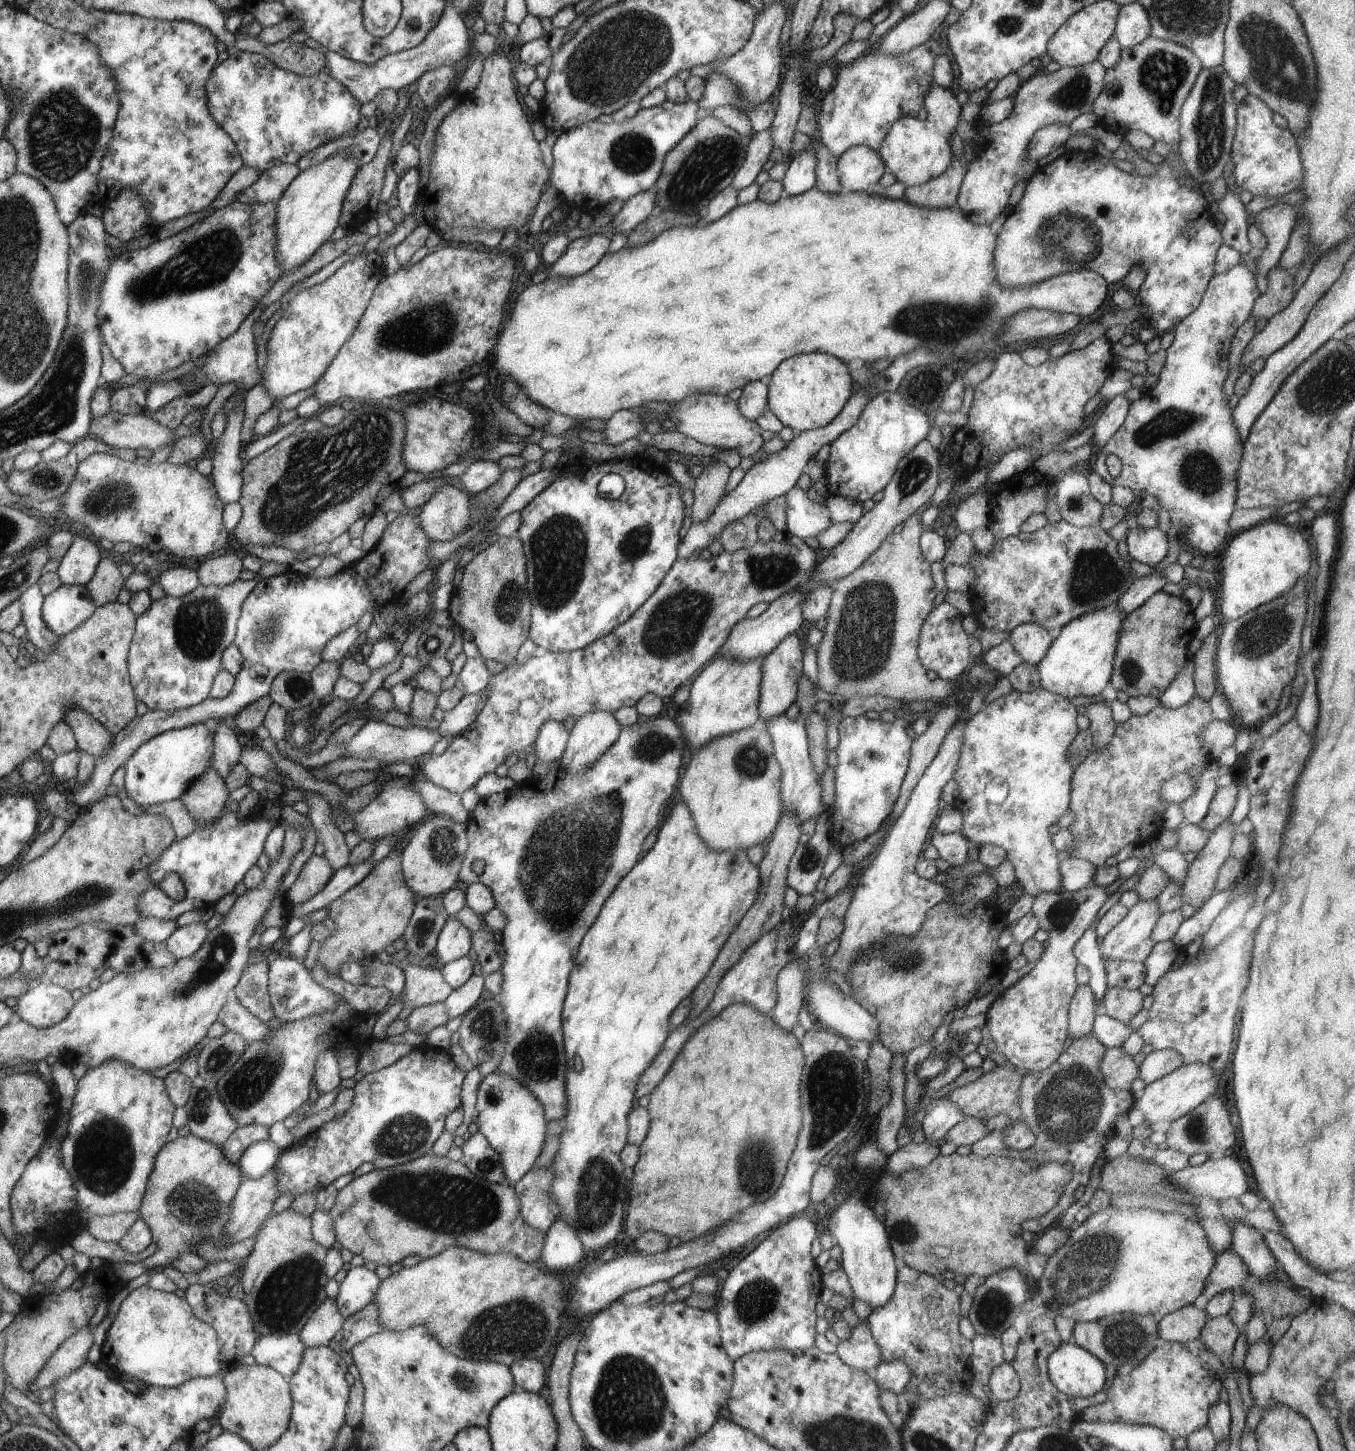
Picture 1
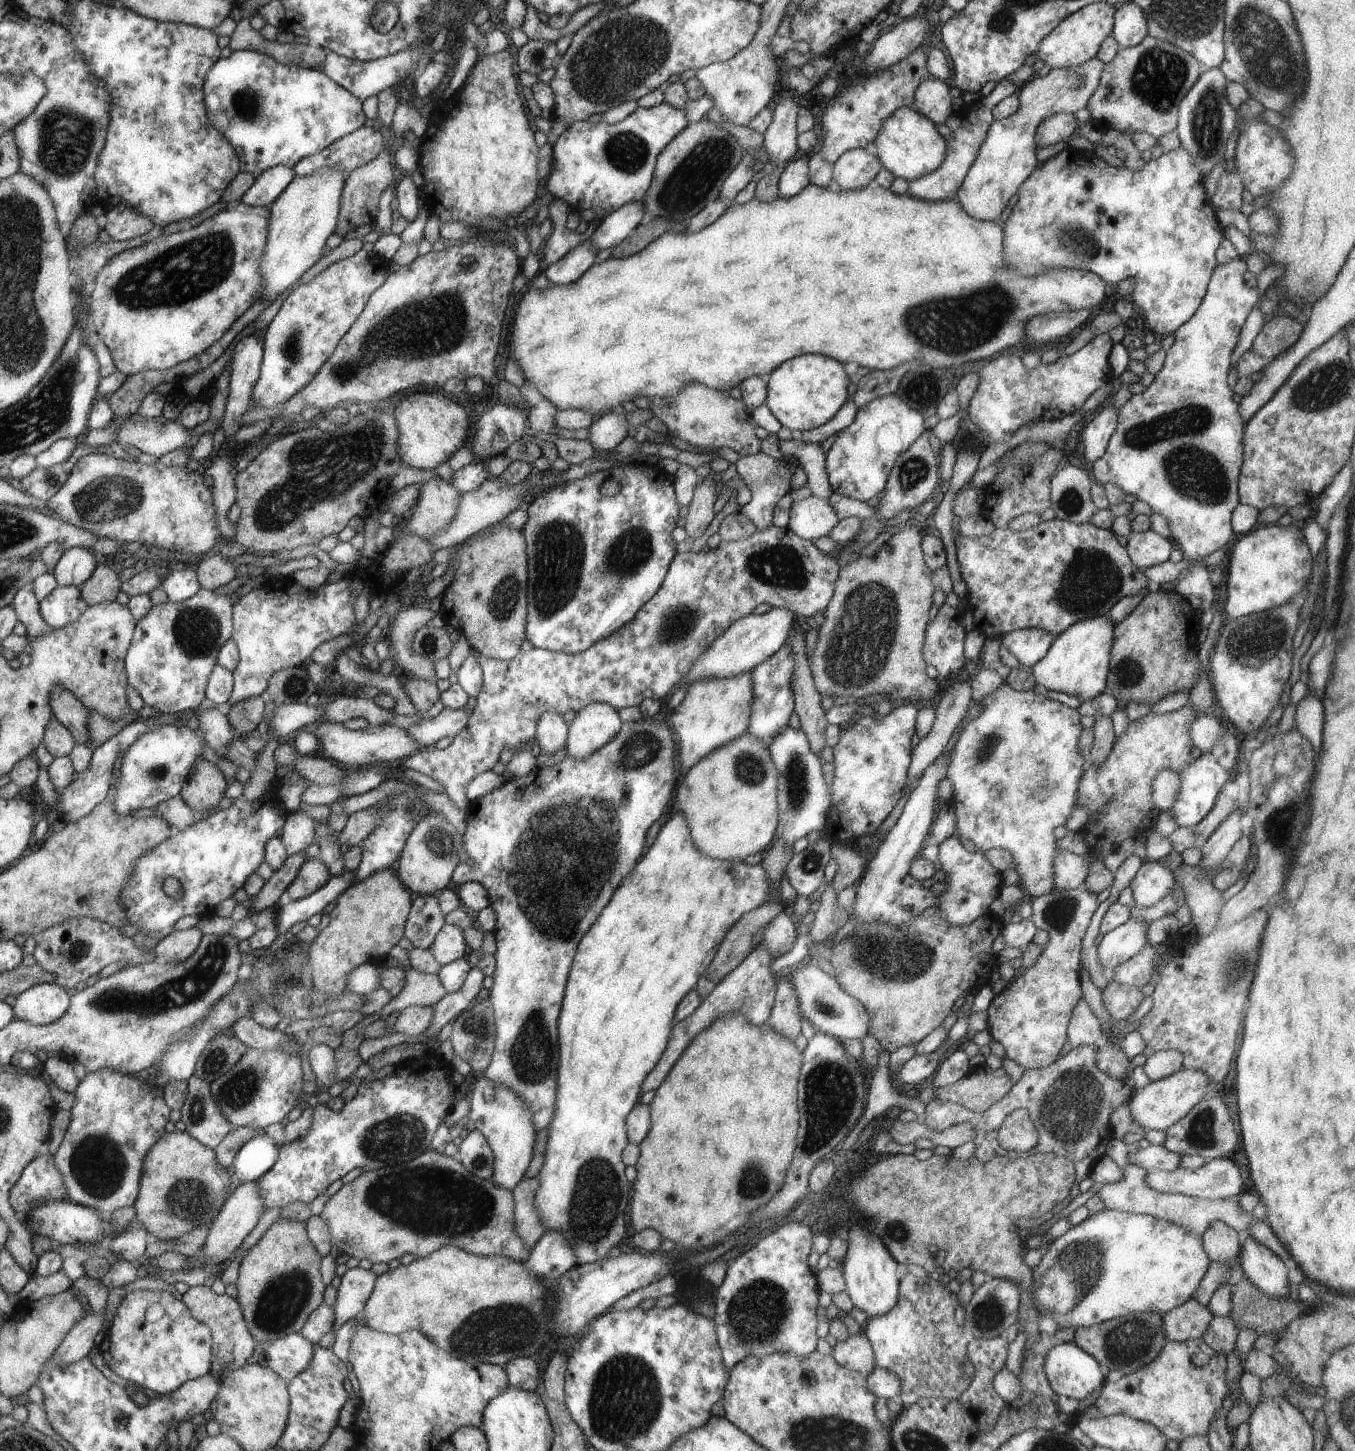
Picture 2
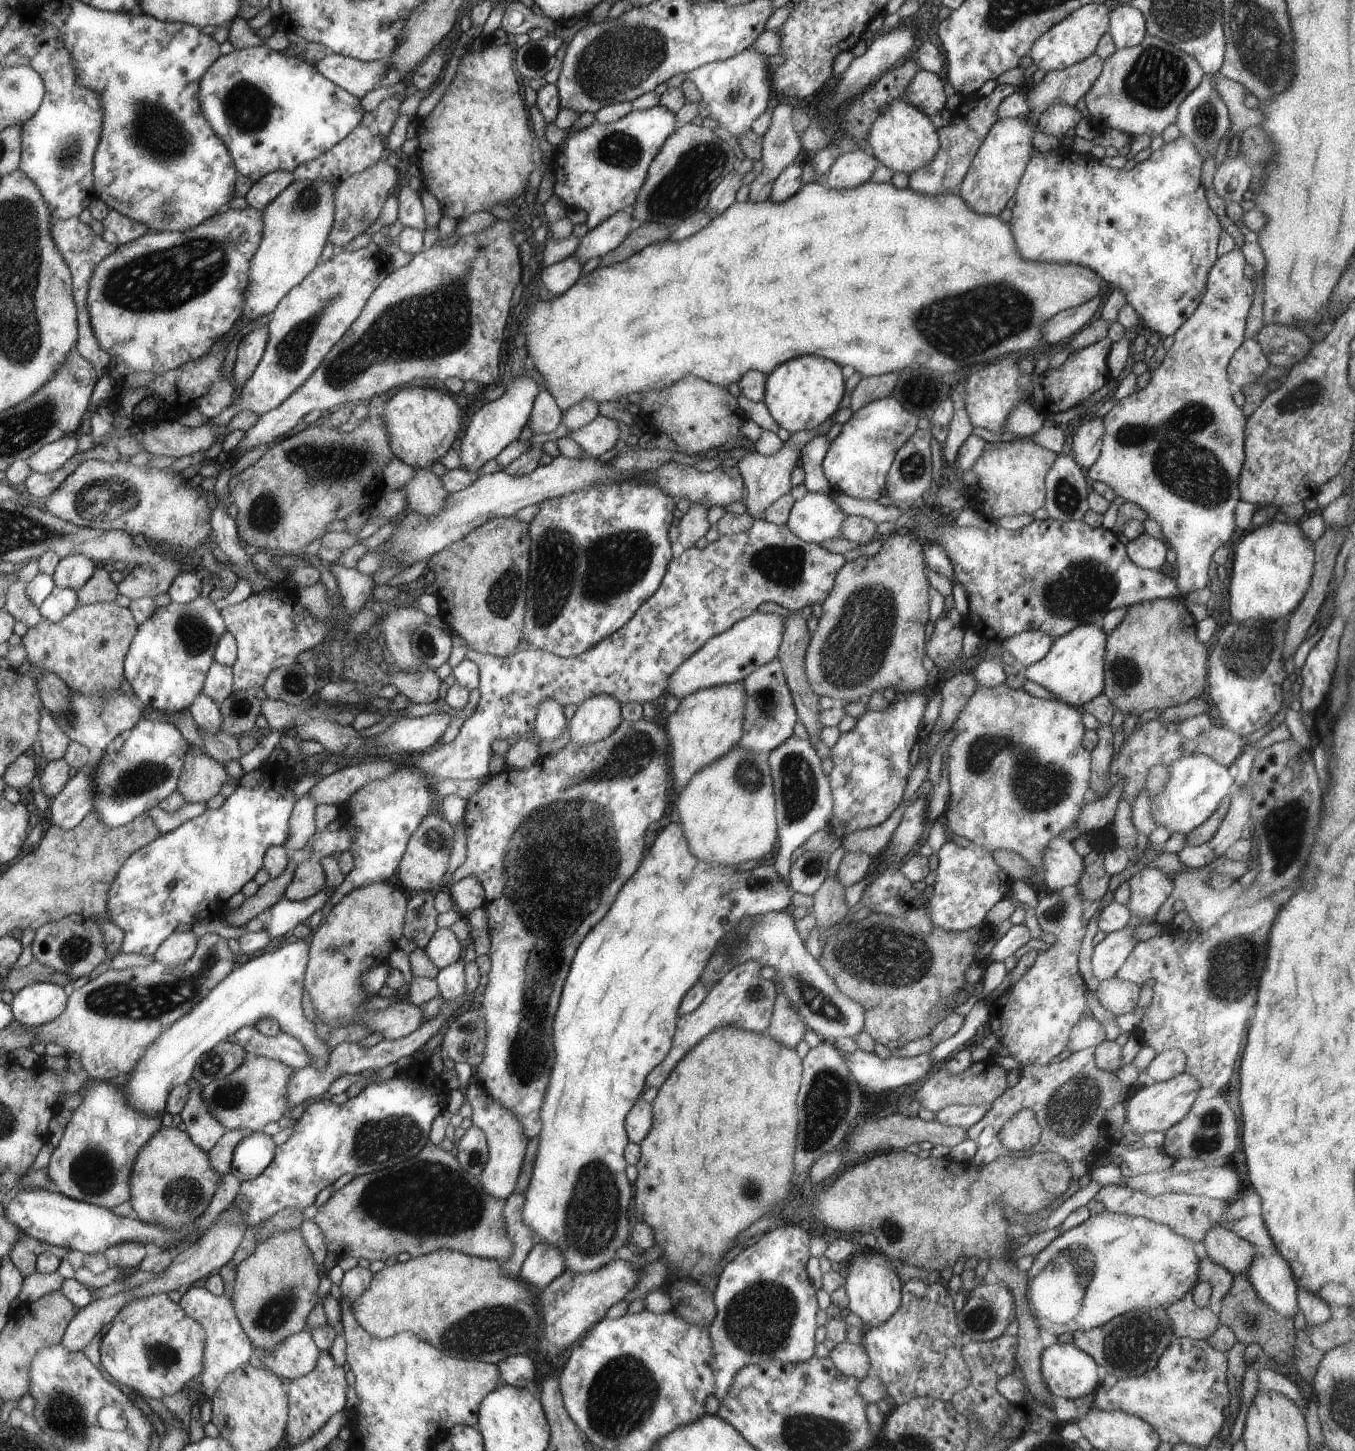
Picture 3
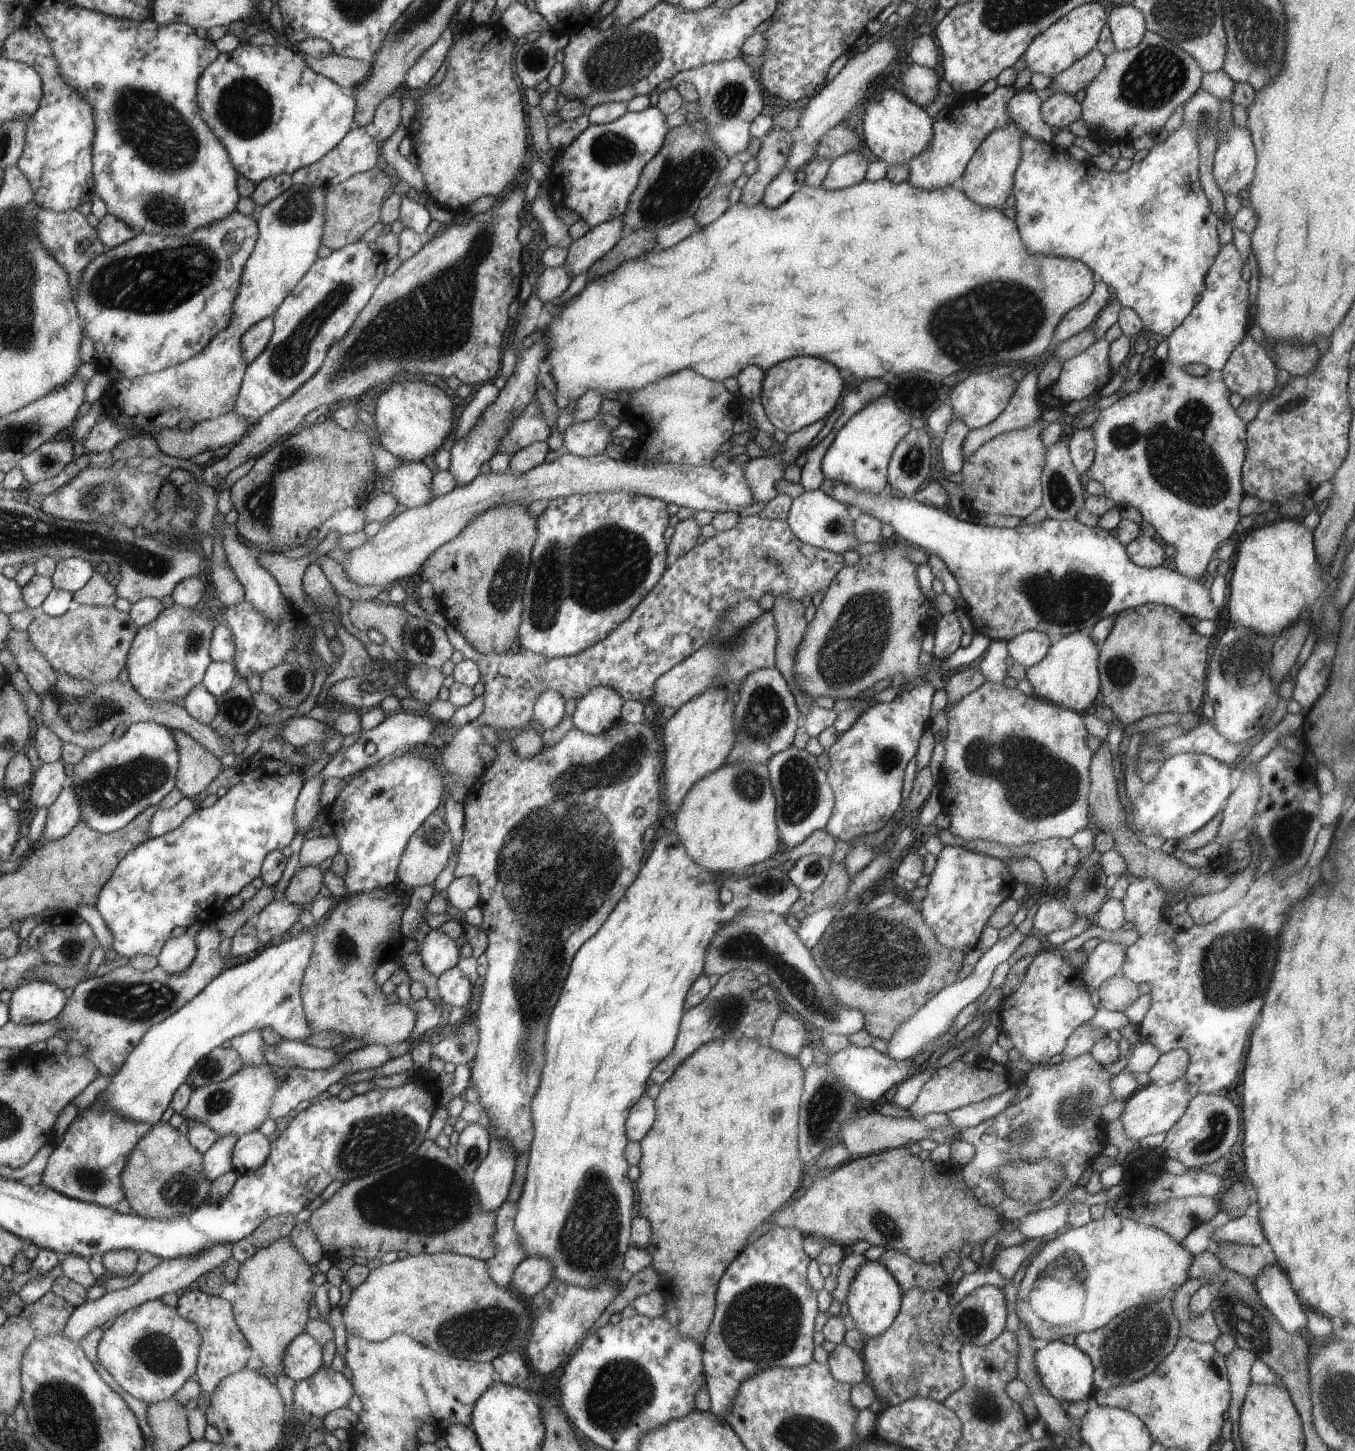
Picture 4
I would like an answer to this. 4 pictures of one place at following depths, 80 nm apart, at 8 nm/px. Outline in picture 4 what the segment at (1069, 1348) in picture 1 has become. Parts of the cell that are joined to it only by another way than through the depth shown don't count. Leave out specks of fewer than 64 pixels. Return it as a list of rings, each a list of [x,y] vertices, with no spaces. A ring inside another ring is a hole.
[[[1060,1340],[1051,1341],[1045,1348],[1036,1351],[1034,1364],[1044,1386],[1058,1400],[1071,1403],[1085,1398],[1091,1399],[1096,1390],[1096,1384],[1092,1379],[1096,1368],[1091,1358],[1075,1344],[1066,1344]]]

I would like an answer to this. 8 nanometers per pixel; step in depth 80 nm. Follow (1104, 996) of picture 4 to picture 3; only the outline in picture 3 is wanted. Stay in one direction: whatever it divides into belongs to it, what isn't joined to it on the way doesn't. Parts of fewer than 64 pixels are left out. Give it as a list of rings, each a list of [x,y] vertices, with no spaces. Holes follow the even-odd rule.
[[[1114,976],[1100,981],[1095,992],[1100,1004],[1117,1017],[1128,1012],[1135,1012],[1140,991],[1139,985]]]

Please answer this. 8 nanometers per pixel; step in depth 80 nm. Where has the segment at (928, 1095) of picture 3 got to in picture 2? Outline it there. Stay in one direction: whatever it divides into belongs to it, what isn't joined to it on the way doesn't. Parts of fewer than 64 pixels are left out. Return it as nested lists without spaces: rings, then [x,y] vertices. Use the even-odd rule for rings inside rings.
[[[978,1066],[951,1085],[937,1088],[933,1099],[950,1101],[971,1110],[978,1117],[996,1104],[1014,1086],[1004,1069]]]

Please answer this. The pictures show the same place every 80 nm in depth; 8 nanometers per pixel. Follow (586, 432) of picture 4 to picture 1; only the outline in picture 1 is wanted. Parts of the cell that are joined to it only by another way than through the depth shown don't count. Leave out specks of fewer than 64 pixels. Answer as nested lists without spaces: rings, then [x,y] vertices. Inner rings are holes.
[[[620,409],[607,420],[602,434],[606,437],[608,444],[618,445],[625,440],[637,437],[645,430],[647,423],[642,415],[629,409]]]

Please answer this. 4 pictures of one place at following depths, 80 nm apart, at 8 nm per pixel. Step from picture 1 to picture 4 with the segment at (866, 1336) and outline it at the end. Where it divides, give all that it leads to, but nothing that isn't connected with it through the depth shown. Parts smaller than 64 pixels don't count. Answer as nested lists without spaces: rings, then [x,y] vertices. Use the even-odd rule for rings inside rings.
[[[846,1343],[838,1345],[830,1354],[827,1361],[832,1374],[840,1382],[848,1384],[861,1383],[868,1378],[867,1363],[862,1354],[850,1348]]]

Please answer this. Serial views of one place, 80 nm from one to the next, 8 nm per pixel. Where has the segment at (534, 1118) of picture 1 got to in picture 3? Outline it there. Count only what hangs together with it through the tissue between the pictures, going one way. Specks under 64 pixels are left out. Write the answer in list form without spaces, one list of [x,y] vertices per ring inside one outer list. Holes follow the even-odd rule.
[[[474,1081],[464,1091],[464,1102],[471,1106],[470,1120],[475,1127],[484,1131],[487,1145],[490,1147],[490,1158],[483,1173],[478,1177],[485,1191],[493,1197],[506,1200],[514,1193],[524,1164],[525,1152],[529,1138],[519,1118],[508,1110],[498,1099],[486,1090],[482,1083]]]

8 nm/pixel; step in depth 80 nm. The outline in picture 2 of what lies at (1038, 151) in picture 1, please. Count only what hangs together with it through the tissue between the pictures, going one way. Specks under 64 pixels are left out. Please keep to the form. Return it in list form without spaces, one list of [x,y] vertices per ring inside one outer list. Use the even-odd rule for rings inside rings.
[[[1058,113],[1043,120],[1037,128],[1036,146],[1038,149],[1070,140],[1079,133],[1075,116]]]

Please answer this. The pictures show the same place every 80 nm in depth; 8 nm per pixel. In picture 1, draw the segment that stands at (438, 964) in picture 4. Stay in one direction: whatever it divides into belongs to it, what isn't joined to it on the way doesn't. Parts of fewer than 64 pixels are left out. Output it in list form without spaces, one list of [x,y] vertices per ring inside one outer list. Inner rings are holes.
[[[448,917],[437,938],[434,956],[446,964],[472,954],[473,934],[456,917]]]

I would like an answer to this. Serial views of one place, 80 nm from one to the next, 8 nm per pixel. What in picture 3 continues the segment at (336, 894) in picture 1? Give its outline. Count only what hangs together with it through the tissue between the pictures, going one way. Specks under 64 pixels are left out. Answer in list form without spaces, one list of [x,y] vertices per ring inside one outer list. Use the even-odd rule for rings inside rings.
[[[326,886],[319,893],[301,901],[291,901],[283,898],[272,908],[270,925],[266,930],[271,937],[289,935],[290,931],[298,924],[308,920],[316,911],[321,911],[326,902],[330,902],[333,888]]]

